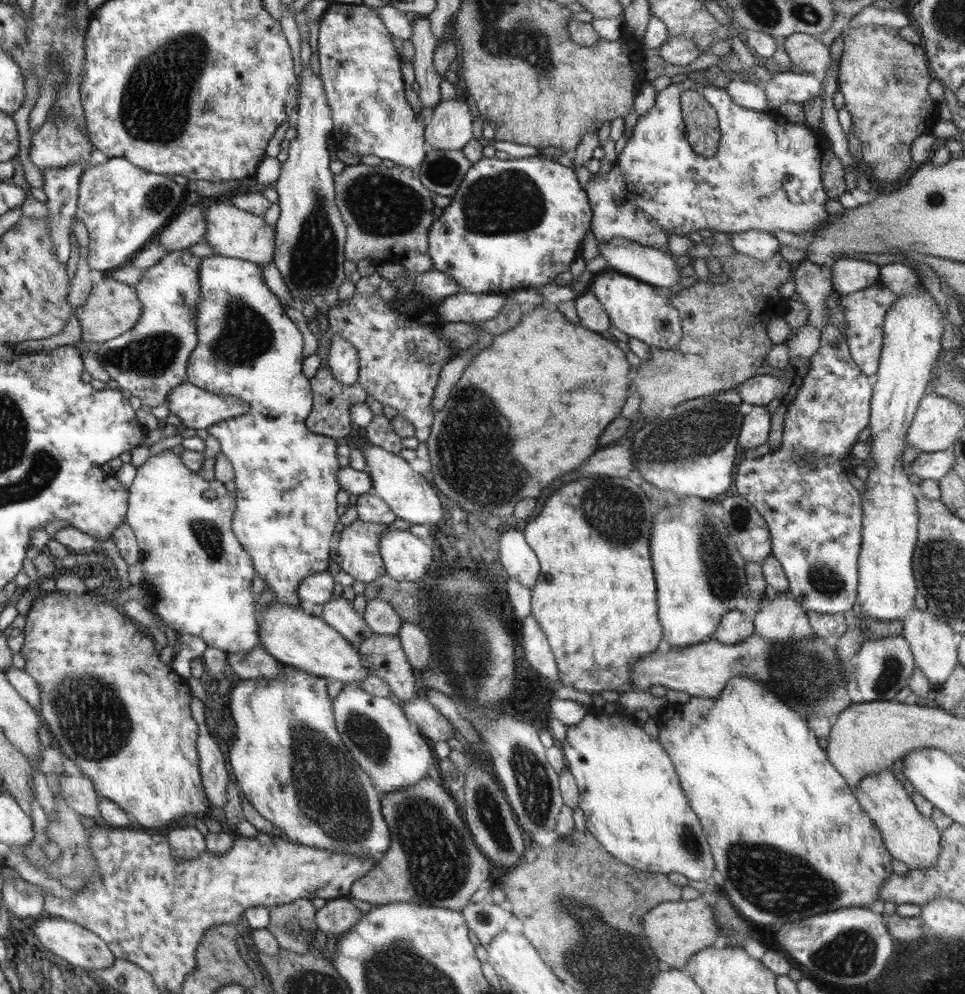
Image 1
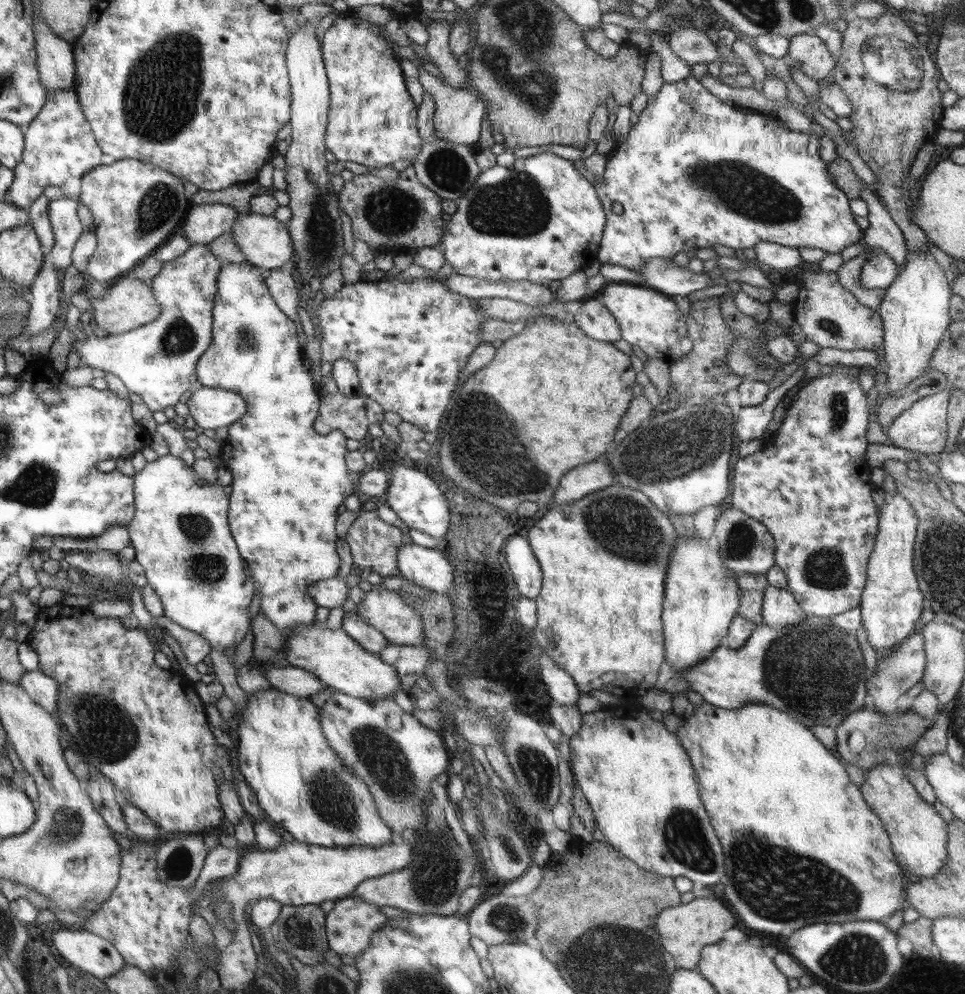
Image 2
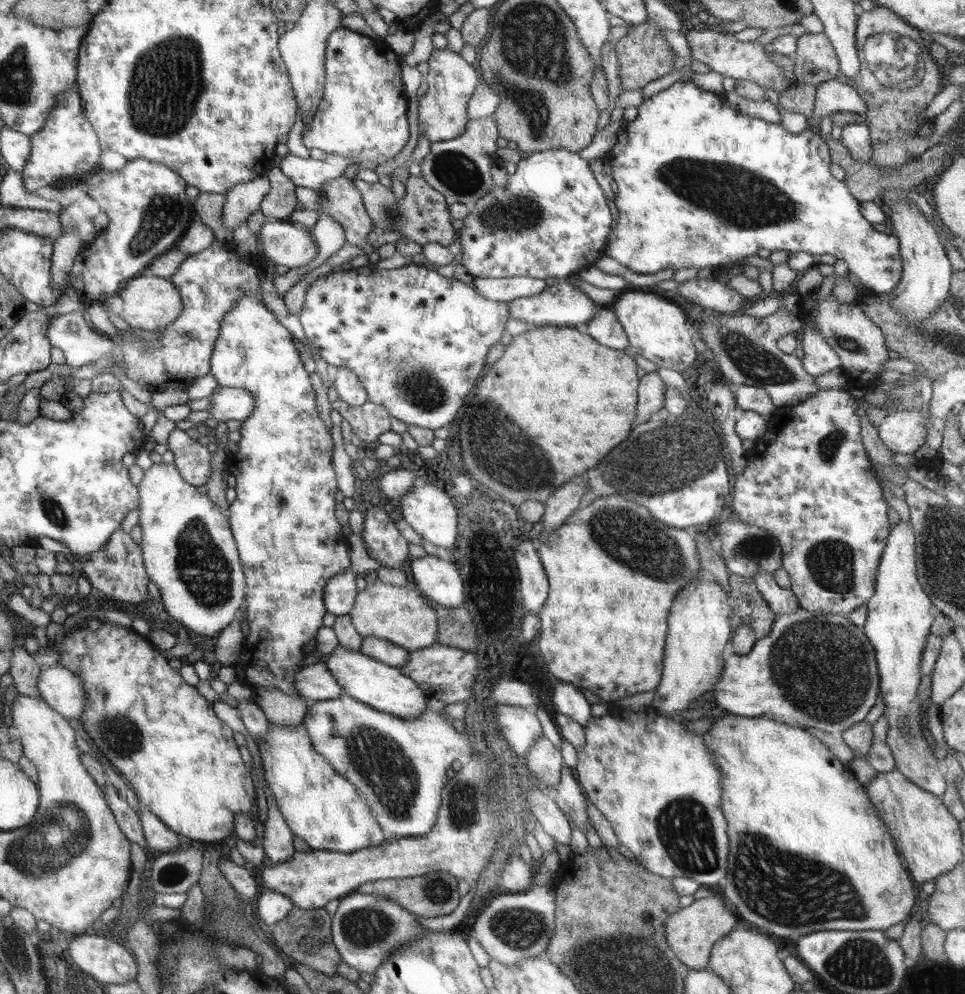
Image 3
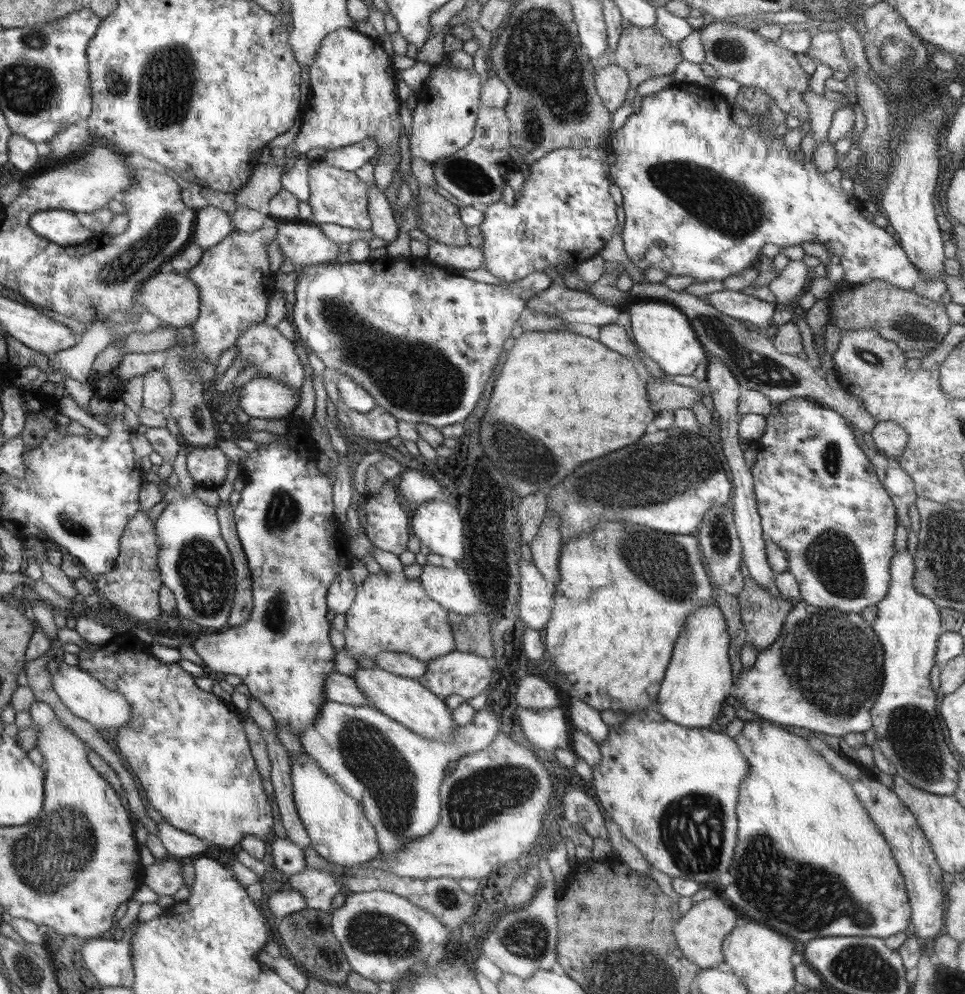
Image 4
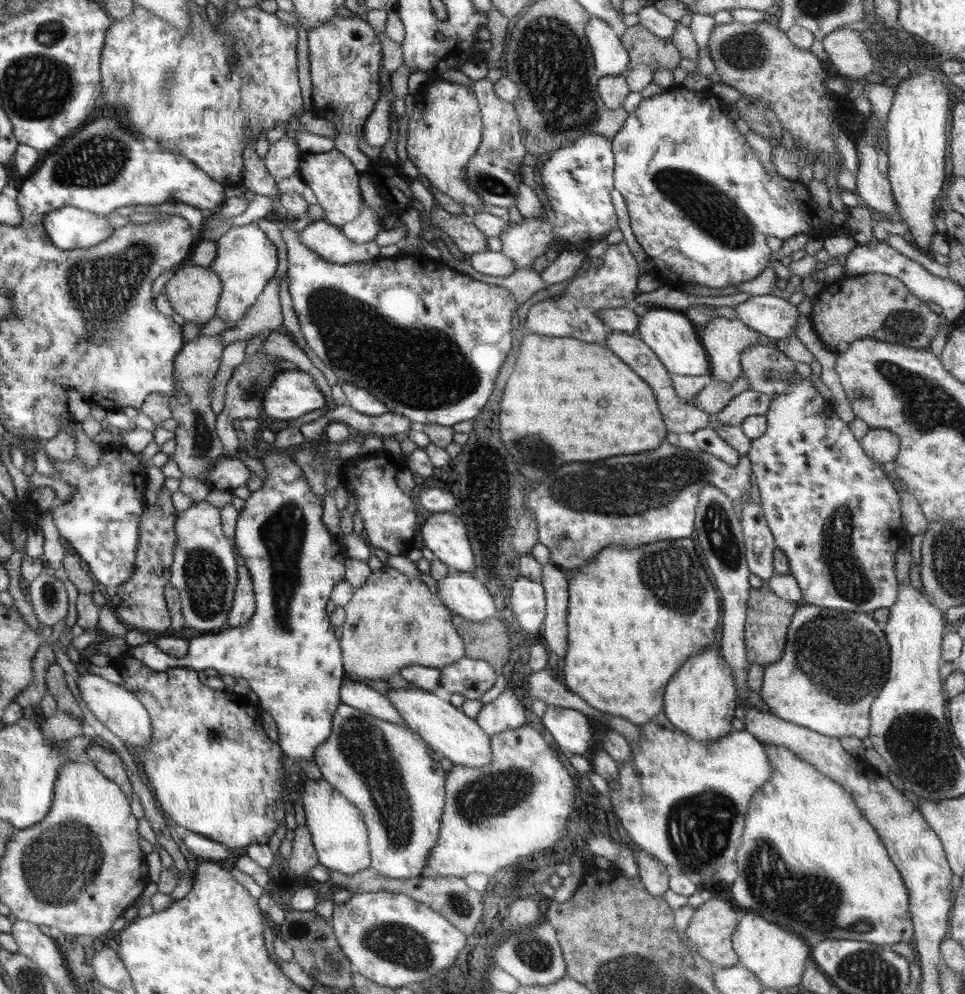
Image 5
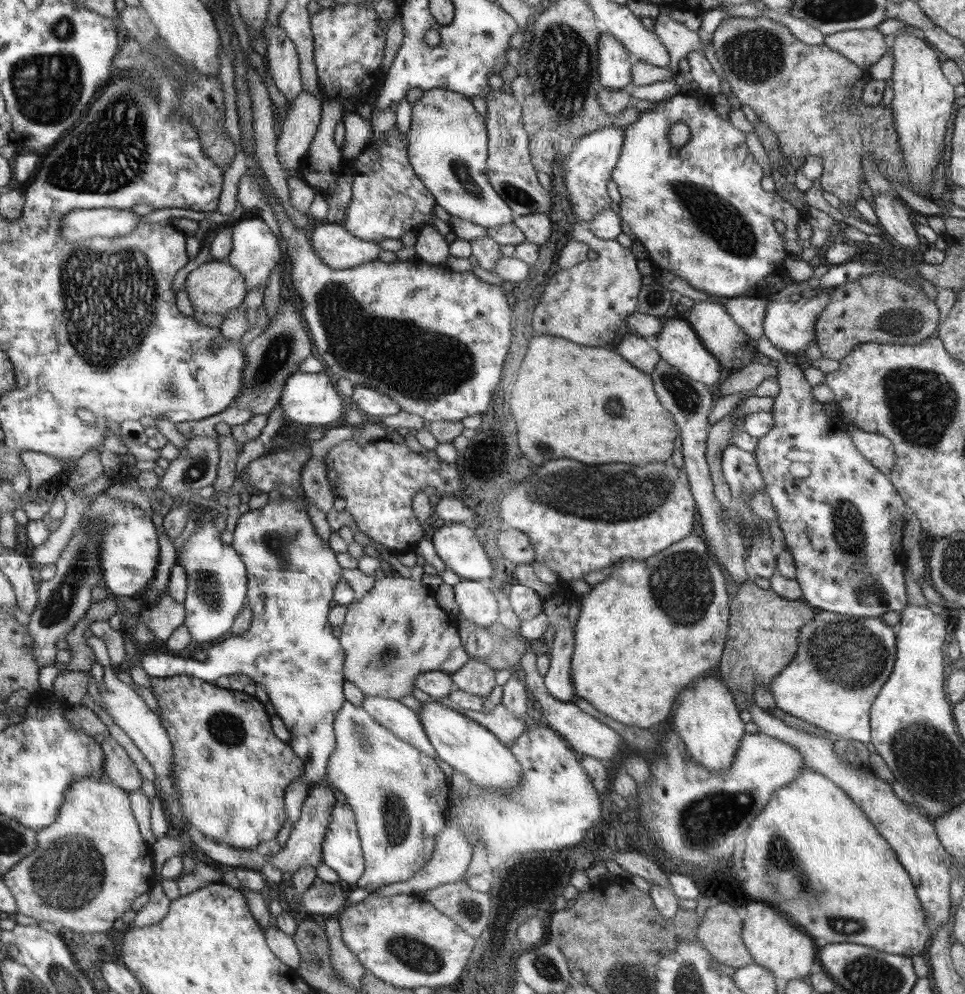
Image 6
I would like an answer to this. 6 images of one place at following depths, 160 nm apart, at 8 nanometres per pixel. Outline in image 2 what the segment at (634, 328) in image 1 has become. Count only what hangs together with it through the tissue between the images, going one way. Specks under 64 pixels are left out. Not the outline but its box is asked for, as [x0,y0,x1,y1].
[595,282,693,364]

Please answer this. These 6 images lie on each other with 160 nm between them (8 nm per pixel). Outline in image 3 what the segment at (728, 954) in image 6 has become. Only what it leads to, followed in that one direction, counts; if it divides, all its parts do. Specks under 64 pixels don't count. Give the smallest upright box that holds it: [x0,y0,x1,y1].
[665,896,738,970]

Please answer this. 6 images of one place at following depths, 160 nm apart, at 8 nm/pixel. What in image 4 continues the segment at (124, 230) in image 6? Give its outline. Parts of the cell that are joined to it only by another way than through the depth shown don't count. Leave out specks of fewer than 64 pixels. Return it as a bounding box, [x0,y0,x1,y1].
[29,209,95,246]

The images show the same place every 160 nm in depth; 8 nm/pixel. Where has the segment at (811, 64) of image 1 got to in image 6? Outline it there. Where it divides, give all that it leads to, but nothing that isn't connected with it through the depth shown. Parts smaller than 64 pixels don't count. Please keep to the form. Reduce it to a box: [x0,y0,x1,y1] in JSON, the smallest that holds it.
[823,28,890,70]

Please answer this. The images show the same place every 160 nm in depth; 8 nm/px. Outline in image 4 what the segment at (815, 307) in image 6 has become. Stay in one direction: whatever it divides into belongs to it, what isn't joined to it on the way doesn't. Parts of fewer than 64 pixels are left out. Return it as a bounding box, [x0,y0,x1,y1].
[707,289,780,331]

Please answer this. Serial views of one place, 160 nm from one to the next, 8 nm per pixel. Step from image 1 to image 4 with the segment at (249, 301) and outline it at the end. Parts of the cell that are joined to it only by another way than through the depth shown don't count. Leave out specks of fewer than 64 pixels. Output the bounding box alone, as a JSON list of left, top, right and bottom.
[191,321,352,736]

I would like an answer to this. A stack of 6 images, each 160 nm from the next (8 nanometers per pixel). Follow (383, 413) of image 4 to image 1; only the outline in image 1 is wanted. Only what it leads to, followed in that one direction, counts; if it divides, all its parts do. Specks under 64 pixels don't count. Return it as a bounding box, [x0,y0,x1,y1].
[305,367,368,438]

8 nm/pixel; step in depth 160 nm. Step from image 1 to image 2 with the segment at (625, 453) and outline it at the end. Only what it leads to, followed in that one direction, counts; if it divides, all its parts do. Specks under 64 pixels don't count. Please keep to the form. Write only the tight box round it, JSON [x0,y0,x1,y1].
[553,460,615,505]

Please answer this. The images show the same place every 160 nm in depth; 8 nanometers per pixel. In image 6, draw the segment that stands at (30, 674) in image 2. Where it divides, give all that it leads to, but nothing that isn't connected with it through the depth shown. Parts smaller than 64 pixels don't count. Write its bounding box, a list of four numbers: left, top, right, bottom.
[86,635,182,820]

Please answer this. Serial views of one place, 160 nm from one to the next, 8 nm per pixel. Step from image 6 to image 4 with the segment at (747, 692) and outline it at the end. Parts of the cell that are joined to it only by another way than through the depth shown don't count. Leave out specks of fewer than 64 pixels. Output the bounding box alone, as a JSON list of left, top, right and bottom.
[737,578,795,653]

